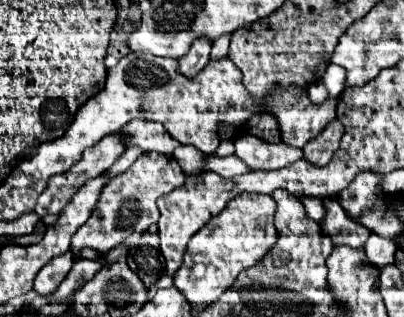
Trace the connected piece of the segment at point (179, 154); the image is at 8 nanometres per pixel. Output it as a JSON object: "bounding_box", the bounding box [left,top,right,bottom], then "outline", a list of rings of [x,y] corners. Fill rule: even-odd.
{"bounding_box":[174,146,202,174],"outline":[[[178,146],[174,150],[174,158],[178,160],[184,174],[198,174],[202,170],[202,152],[194,150],[194,146]]]}

